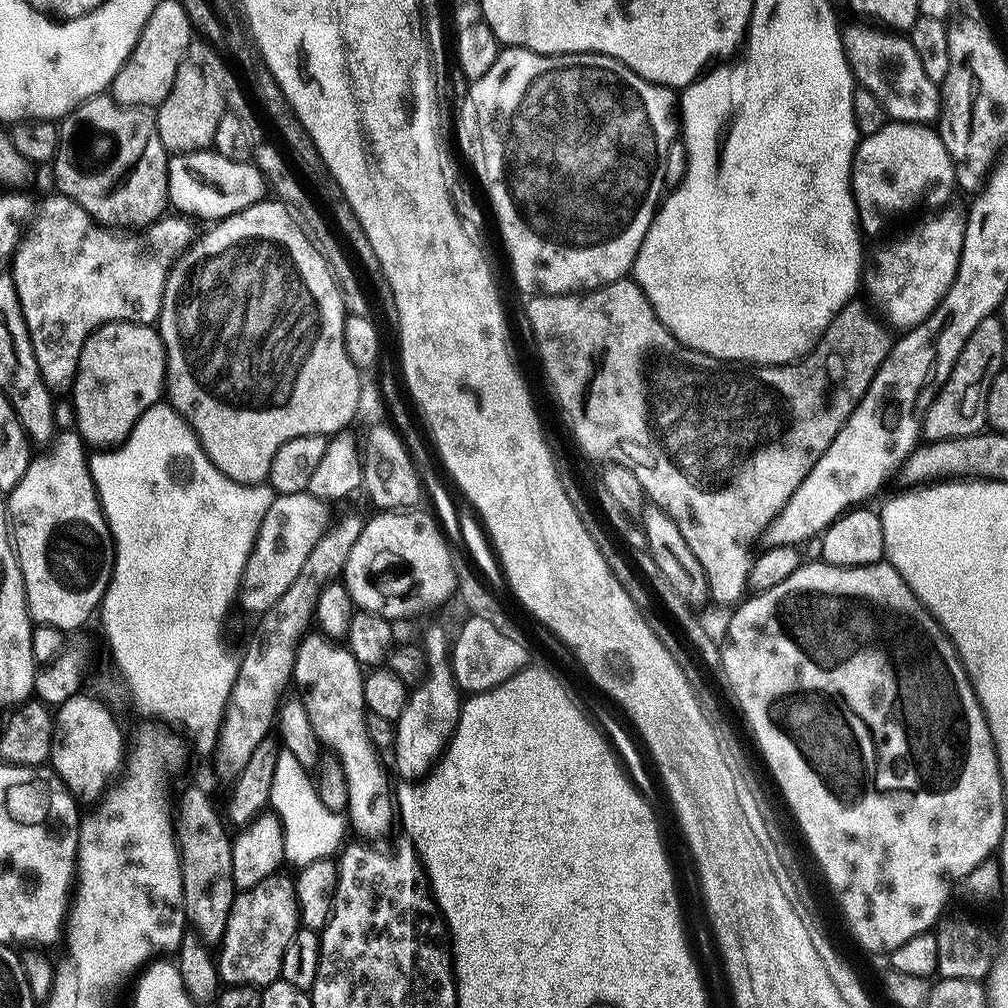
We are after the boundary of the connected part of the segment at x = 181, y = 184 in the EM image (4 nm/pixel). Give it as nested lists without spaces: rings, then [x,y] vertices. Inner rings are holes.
[[[214,150],[182,152],[168,161],[168,204],[187,217],[206,216],[214,222],[260,202],[265,196],[264,176],[251,162],[234,162]]]

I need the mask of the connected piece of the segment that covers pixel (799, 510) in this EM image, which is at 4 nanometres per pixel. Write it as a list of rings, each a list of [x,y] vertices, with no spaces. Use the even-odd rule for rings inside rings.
[[[927,316],[924,323],[914,328],[914,334],[905,331],[903,335],[893,343],[892,349],[888,351],[887,358],[882,362],[880,369],[874,374],[874,378],[870,382],[870,386],[866,390],[866,394],[858,402],[856,409],[850,414],[850,418],[842,426],[842,430],[838,430],[838,434],[834,438],[834,442],[830,442],[830,446],[826,450],[826,454],[822,454],[822,458],[818,458],[818,462],[814,462],[814,466],[806,474],[806,478],[798,486],[798,490],[794,490],[792,497],[786,502],[786,506],[777,516],[775,522],[769,526],[766,533],[767,543],[771,546],[786,546],[787,544],[803,545],[803,540],[808,540],[811,536],[819,537],[823,534],[828,526],[844,515],[853,506],[863,505],[868,499],[891,478],[892,475],[899,473],[903,469],[904,463],[902,458],[908,458],[911,455],[910,446],[918,446],[914,443],[914,434],[922,434],[918,430],[914,430],[910,424],[910,414],[902,414],[904,408],[896,408],[900,404],[896,402],[912,402],[910,398],[916,394],[918,384],[928,368],[932,350],[920,350],[926,348],[926,344],[930,344],[930,334],[938,334],[934,332],[934,324],[936,320],[931,320]]]

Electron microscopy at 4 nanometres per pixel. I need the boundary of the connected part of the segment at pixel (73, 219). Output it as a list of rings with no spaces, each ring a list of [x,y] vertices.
[[[53,194],[41,208],[39,205],[30,224],[32,229],[29,232],[27,229],[10,261],[10,275],[28,327],[38,370],[49,389],[67,389],[71,385],[82,346],[97,328],[118,320],[149,326],[159,321],[160,308],[166,301],[164,287],[173,271],[168,260],[177,256],[176,252],[160,252],[160,244],[164,244],[164,240],[168,240],[168,244],[184,244],[184,222],[176,224],[179,217],[176,214],[165,215],[168,224],[160,222],[160,228],[154,228],[149,223],[143,230],[128,230],[123,236],[120,233],[123,231],[93,220],[89,212],[82,210],[82,206],[68,196]]]

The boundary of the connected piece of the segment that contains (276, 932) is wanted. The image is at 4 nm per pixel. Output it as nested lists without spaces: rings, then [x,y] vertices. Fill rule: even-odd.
[[[283,874],[267,876],[258,886],[237,891],[226,922],[224,938],[218,945],[218,976],[225,985],[267,986],[281,979],[284,951],[293,947],[298,931],[298,913],[293,881]]]

